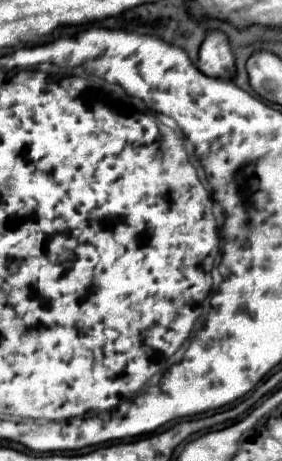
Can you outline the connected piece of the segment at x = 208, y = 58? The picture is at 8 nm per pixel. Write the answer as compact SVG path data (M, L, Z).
M209 30L199 50L199 70L207 76L231 78L235 72L235 56L229 38L221 30Z

